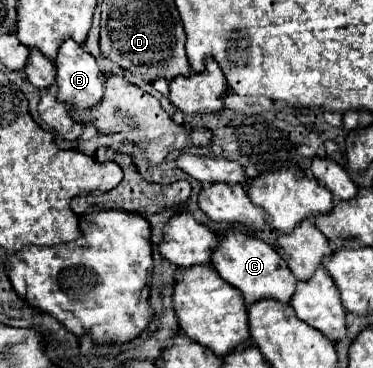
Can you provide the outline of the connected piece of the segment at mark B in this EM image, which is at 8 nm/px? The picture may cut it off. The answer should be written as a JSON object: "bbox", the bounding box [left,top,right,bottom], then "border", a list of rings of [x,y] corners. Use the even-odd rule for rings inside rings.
{"bbox":[53,40,105,108],"border":[[[65,40],[53,64],[57,68],[57,100],[69,102],[77,108],[89,108],[93,102],[101,100],[105,74],[99,70],[97,60],[85,52],[81,44]]]}

